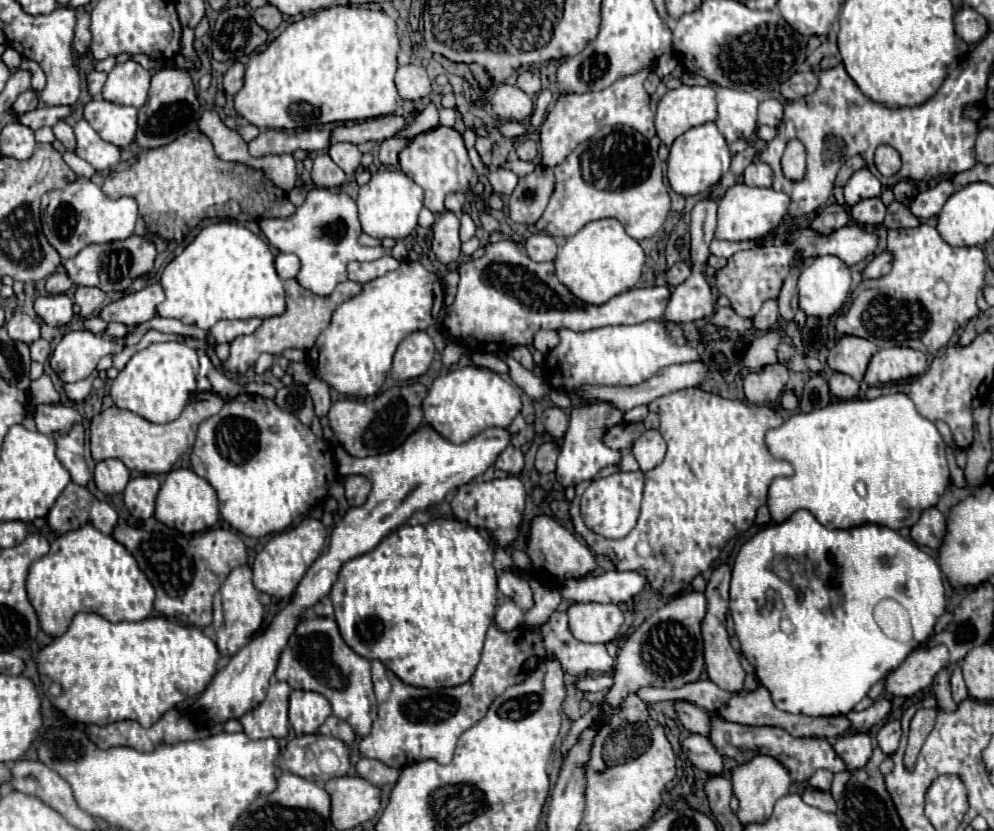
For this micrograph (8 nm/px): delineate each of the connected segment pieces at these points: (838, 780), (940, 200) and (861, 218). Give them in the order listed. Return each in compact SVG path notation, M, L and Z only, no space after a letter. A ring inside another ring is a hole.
M843 770L843 772L837 772L835 774L833 786L831 786L831 794L833 794L835 800L841 796L841 792L843 792L843 788L845 788L845 784L847 784L849 778L851 778L851 770Z
M943 180L943 182L939 182L935 188L929 188L929 190L925 190L925 192L919 192L919 194L911 200L909 208L911 208L911 212L913 212L919 220L929 220L931 216L937 216L937 214L941 212L943 204L947 202L947 198L949 198L953 192L955 192L953 184L951 184L949 180Z
M867 198L865 202L853 206L851 214L857 224L881 224L885 218L885 204L881 198Z

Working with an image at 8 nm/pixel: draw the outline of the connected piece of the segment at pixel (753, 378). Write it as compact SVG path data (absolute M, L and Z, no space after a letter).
M783 364L765 366L759 372L749 372L745 376L745 396L753 404L775 402L787 384L789 374Z

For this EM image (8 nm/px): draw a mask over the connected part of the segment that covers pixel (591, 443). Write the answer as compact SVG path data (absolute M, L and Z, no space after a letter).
M573 408L571 418L569 418L569 430L563 438L563 446L561 446L561 454L557 460L557 470L555 470L555 478L561 486L575 486L581 480L591 480L597 476L597 472L607 466L613 464L621 458L619 452L607 448L603 444L603 434L605 430L609 430L611 426L619 424L623 420L623 412L615 410L615 408Z

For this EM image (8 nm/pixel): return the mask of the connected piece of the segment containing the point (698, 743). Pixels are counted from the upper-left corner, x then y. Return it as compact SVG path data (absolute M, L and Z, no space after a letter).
M699 734L689 736L683 742L683 750L691 758L693 766L697 766L699 770L703 770L711 776L719 776L723 772L723 758L717 754L717 750L709 738L699 736Z

